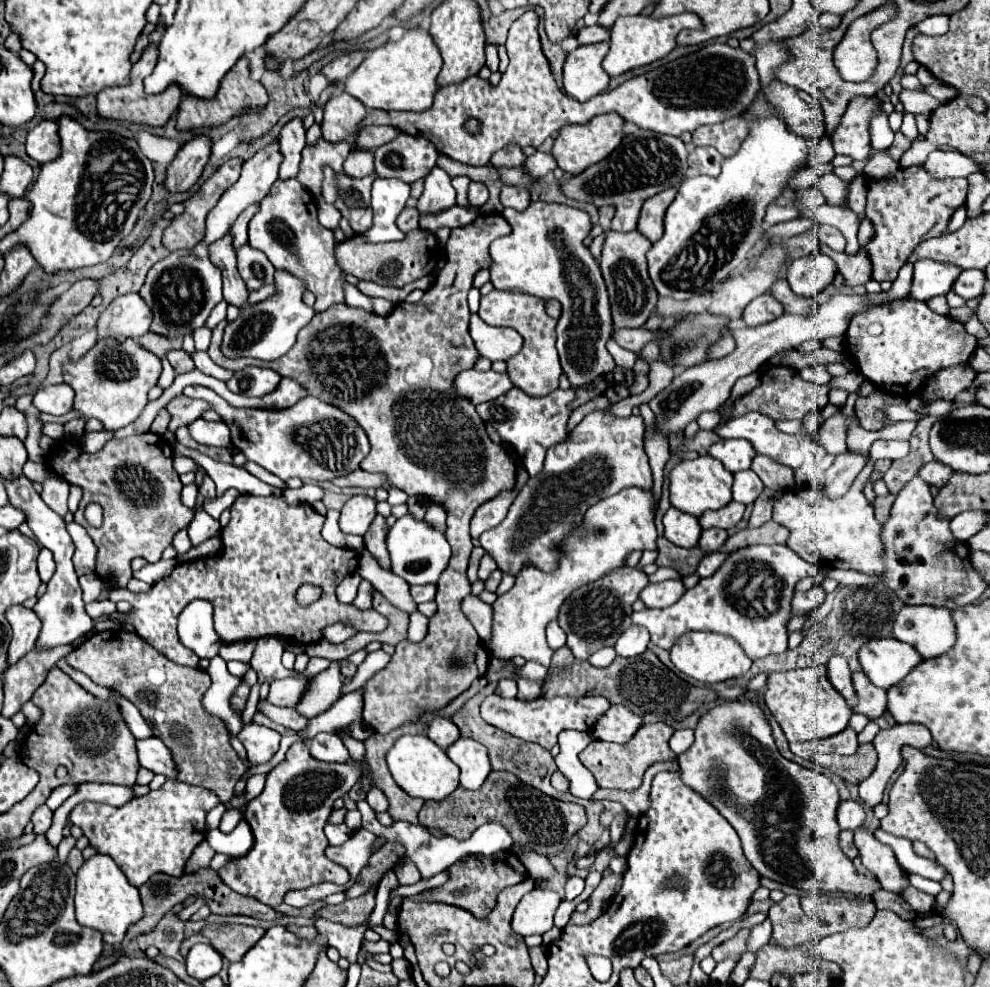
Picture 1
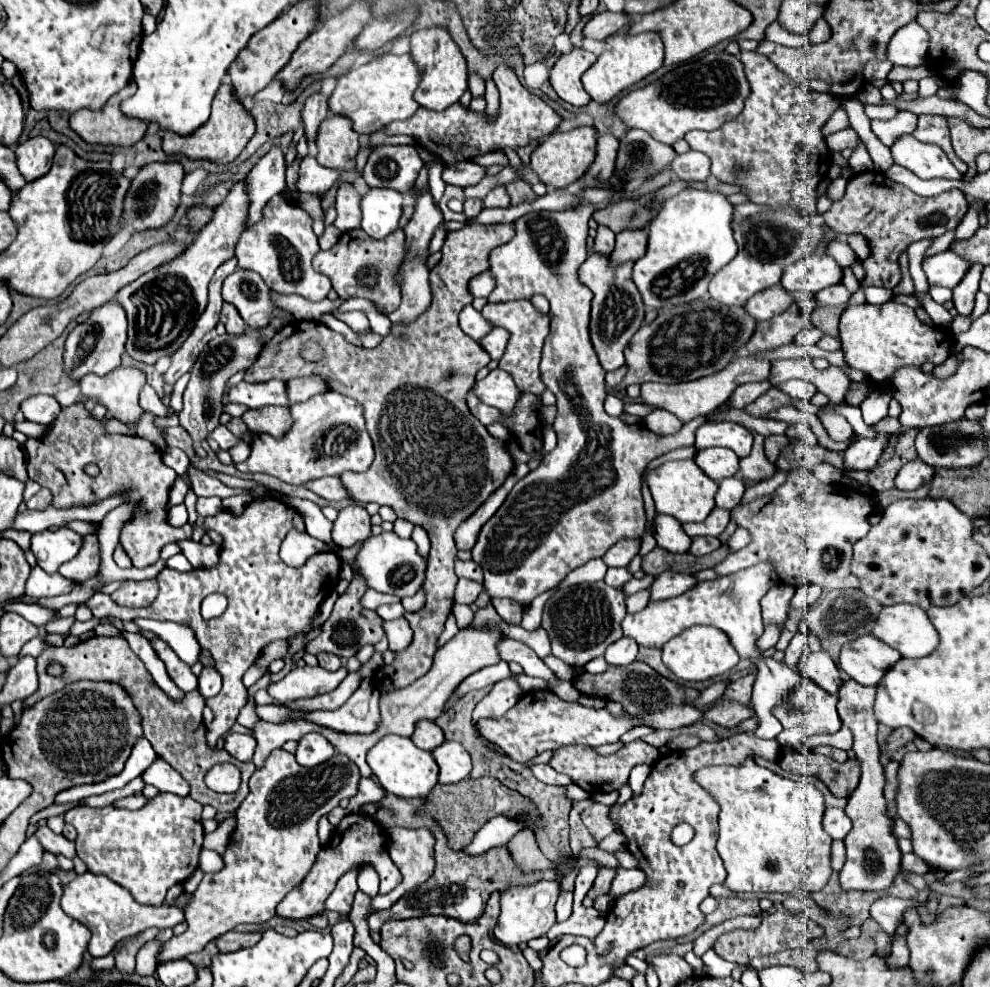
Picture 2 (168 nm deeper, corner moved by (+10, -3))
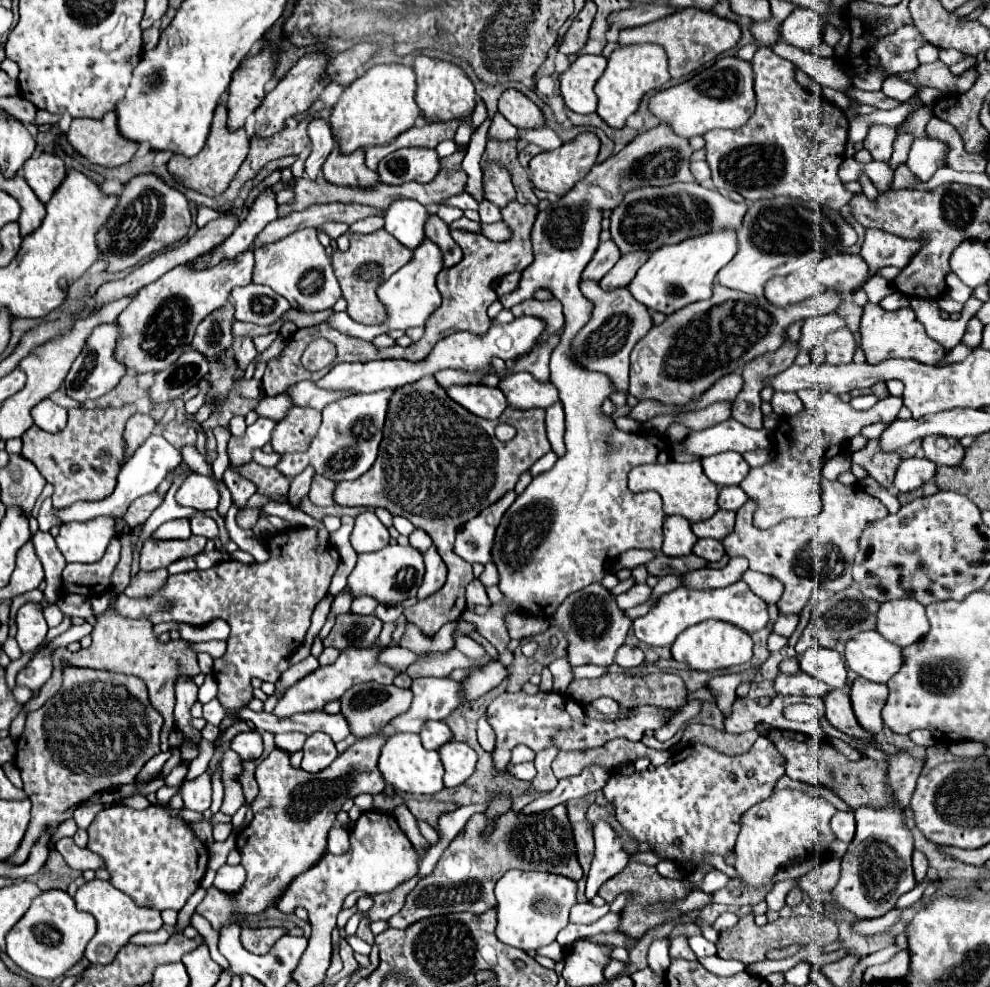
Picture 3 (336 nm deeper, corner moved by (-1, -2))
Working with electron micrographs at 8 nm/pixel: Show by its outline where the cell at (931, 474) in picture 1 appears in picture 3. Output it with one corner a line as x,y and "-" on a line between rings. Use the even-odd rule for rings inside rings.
919,457
907,459
899,465
899,471
895,475
895,487
903,493
919,489
923,483
931,481
935,473
937,473
937,465
933,461

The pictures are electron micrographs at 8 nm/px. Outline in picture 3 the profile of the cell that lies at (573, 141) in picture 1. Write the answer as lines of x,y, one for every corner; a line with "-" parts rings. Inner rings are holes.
579,133
573,141
569,143
563,143
559,149
553,149
553,151
543,151
539,155
535,155
529,163
531,171
533,171
533,177
531,177
531,183
541,189
541,191
547,191
547,193
557,193
557,195
565,195
575,183
579,183
589,171
591,167
595,165
597,161
597,155
599,155
599,137
595,133

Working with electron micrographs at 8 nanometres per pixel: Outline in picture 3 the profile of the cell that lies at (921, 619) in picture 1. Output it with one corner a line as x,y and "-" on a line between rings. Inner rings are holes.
895,599
881,605
877,613
877,631
899,647
909,647
929,633
931,625
925,607
913,599

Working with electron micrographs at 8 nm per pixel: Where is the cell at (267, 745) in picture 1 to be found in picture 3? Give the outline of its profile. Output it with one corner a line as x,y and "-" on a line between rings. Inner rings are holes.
255,731
249,733
239,733
231,741
231,749
241,757
241,759
257,759
263,753
263,741
261,735

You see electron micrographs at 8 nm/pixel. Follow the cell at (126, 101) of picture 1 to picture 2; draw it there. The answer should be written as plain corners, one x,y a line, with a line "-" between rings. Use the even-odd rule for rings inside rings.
134,82
112,96
106,102
104,110
78,110
72,114
70,128
88,144
134,146
138,140
142,140
148,126
144,126
144,122
132,122
132,118
124,118
124,114
120,114
120,102
132,94

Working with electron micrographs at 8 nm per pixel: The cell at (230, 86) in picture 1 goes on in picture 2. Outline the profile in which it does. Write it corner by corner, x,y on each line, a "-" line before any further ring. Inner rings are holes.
222,84
214,96
210,120
204,126
200,126
200,130
190,134
188,138
180,138
178,134
166,132
162,140
162,150
166,154
184,154
190,160
210,160
214,164
228,164
228,162
234,162
238,154
246,148
248,140
254,134
254,128
256,126
252,122
252,116
244,110
242,104
234,100
230,84

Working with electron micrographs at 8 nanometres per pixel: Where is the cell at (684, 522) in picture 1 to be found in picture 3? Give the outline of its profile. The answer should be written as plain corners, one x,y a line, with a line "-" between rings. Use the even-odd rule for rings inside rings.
681,515
665,517
663,523
663,547
661,551
671,557
683,557
689,555
697,537
691,531
691,523
683,519

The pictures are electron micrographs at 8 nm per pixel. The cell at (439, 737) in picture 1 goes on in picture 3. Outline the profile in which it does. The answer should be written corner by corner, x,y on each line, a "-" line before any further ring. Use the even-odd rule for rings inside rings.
427,721
427,725
423,725
419,735
425,749
439,749
441,745
453,739
451,729
443,721

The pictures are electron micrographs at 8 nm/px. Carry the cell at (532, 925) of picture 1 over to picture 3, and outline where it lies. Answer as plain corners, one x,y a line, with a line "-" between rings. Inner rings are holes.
507,871
495,885
495,897
497,897
497,937
499,941
531,951
539,949
543,945
549,945
555,941
557,933
569,923
569,909
575,905
575,891
577,885
569,877
555,875
555,873
543,873
543,871

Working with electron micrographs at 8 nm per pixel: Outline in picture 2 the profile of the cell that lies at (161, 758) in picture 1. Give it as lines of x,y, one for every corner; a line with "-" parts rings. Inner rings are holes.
156,758
156,762
142,774
142,780
146,784
156,786
160,792
170,792
180,798
190,794
188,782
176,770
172,770
172,766
168,766
168,762
164,762
162,758

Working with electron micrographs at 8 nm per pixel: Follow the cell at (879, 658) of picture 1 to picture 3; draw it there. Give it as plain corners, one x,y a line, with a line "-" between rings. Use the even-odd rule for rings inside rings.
865,631
847,641
845,661
857,675
887,683
901,669
901,647
883,639
877,631

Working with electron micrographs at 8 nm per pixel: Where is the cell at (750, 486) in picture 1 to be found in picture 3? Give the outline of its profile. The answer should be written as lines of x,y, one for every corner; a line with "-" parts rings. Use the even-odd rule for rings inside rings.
723,487
719,491
719,507
727,511
737,511
747,501
747,493
741,487

